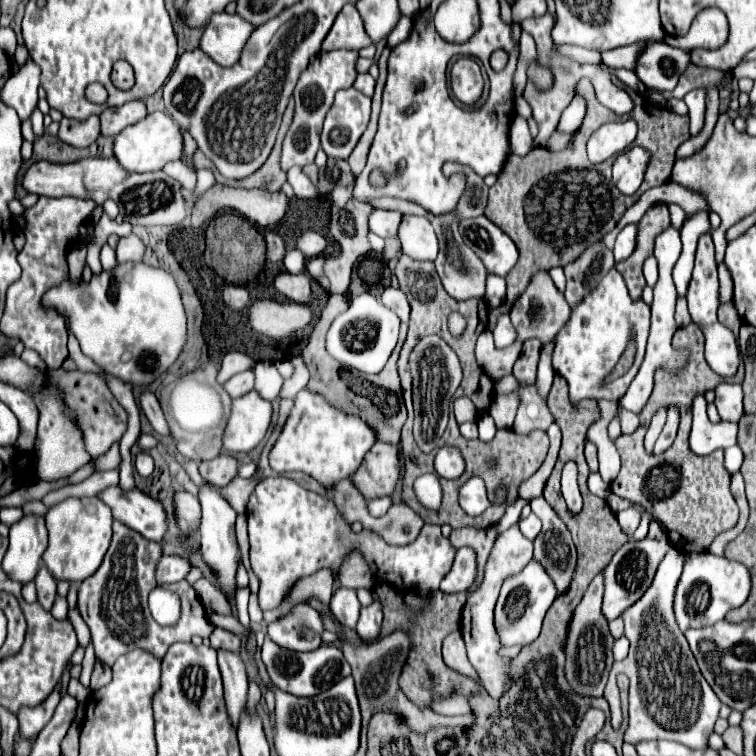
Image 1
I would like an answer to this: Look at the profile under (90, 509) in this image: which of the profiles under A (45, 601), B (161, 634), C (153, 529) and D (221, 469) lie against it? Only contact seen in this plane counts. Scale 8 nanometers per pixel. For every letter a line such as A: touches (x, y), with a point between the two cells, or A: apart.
A: touches (48, 572)
B: touches (104, 555)
C: touches (107, 507)
D: apart

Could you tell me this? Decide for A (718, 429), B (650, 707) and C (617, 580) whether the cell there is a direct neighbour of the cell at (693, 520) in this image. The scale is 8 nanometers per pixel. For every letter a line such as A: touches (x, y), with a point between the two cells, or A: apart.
A: touches (690, 431)
B: touches (677, 550)
C: touches (668, 540)

